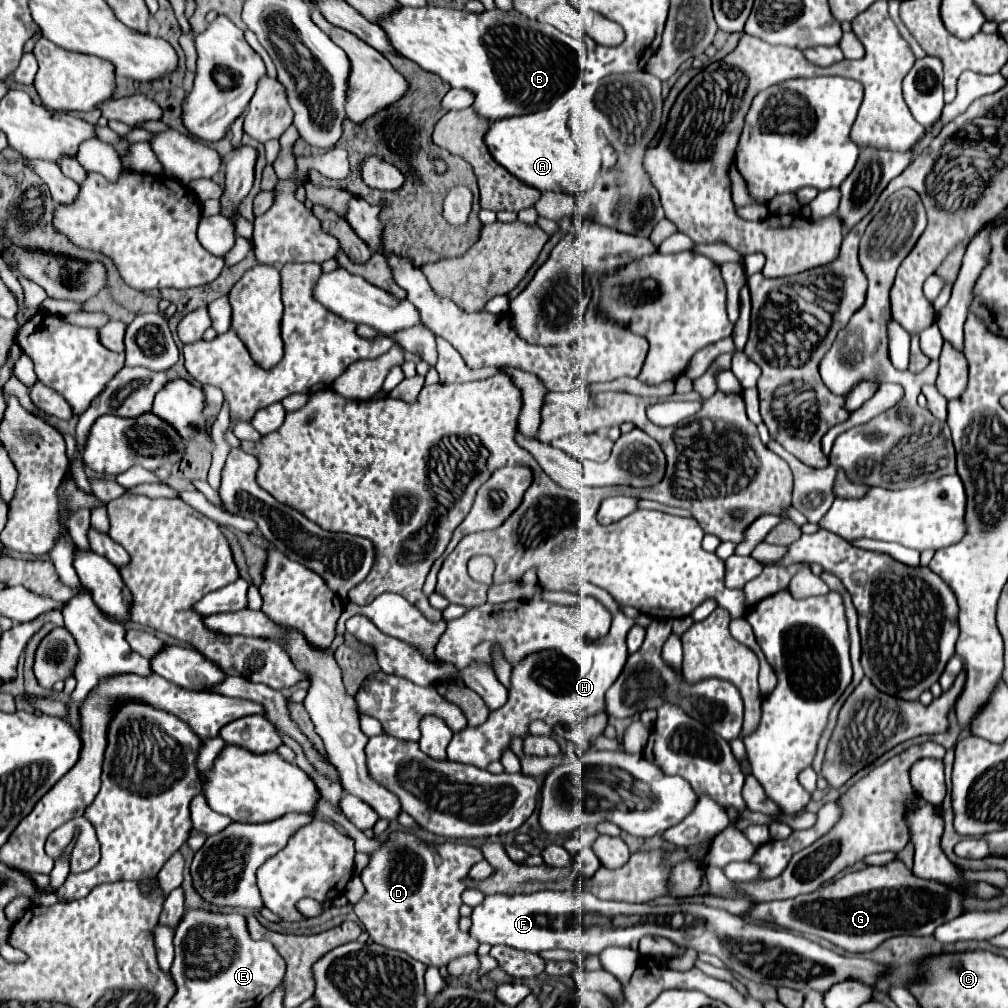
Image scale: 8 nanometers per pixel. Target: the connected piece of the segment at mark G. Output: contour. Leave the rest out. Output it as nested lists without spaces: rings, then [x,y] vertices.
[[[894,859],[886,865],[872,865],[856,873],[846,873],[808,895],[756,903],[744,915],[804,935],[818,935],[850,953],[868,953],[896,935],[932,935],[938,925],[958,917],[960,913],[962,895],[958,891],[936,881],[920,879],[906,869],[902,861]]]

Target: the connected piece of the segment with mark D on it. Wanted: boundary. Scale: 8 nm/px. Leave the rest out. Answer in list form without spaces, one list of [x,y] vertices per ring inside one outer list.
[[[392,833],[388,843],[372,853],[368,867],[360,873],[366,895],[354,905],[354,913],[374,943],[404,951],[426,965],[446,967],[448,961],[478,949],[476,939],[460,933],[458,909],[462,905],[460,895],[466,889],[462,879],[482,859],[482,851],[474,845],[426,845],[410,833]]]

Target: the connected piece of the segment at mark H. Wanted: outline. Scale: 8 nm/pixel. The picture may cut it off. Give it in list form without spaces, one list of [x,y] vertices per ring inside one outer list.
[[[590,585],[588,595],[600,599],[612,613],[610,633],[606,637],[590,641],[586,645],[586,653],[582,653],[582,659],[578,659],[578,663],[566,659],[558,651],[530,653],[528,657],[524,657],[524,661],[518,661],[512,667],[508,701],[500,709],[492,711],[486,723],[470,729],[466,727],[460,733],[454,733],[448,745],[448,759],[486,769],[492,761],[500,761],[502,753],[510,749],[514,737],[526,737],[530,723],[536,719],[548,725],[578,725],[584,723],[590,715],[606,711],[606,691],[618,679],[628,659],[626,633],[630,631],[632,622],[633,625],[638,624],[647,628],[653,618],[644,614],[640,614],[634,620],[626,617],[622,613],[620,603],[616,603],[616,599],[612,599],[612,595],[600,587]]]

